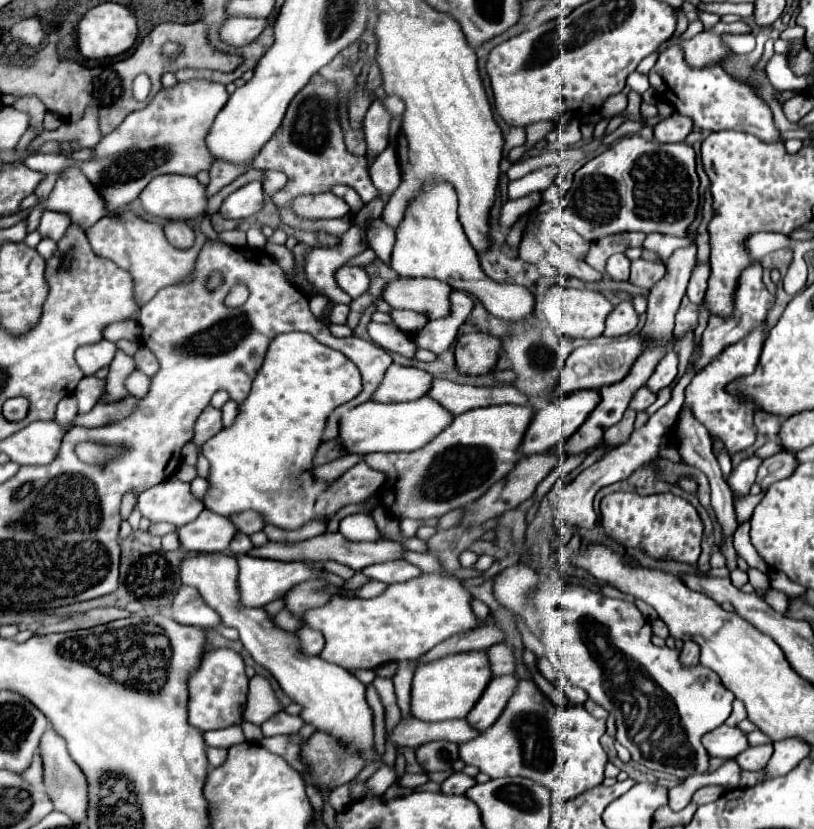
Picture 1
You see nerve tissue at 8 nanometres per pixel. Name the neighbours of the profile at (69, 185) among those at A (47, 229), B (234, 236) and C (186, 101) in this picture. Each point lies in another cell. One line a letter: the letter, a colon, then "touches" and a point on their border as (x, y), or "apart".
A: touches (62, 213)
B: apart
C: touches (90, 183)

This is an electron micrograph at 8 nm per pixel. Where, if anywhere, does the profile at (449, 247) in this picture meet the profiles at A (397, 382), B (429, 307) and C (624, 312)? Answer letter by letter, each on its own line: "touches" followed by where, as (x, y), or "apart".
A: apart
B: touches (427, 277)
C: apart

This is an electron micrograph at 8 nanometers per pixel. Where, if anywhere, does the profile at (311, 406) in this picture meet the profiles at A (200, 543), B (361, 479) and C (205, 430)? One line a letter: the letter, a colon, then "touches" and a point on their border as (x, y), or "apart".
A: touches (216, 512)
B: touches (323, 493)
C: touches (210, 437)

